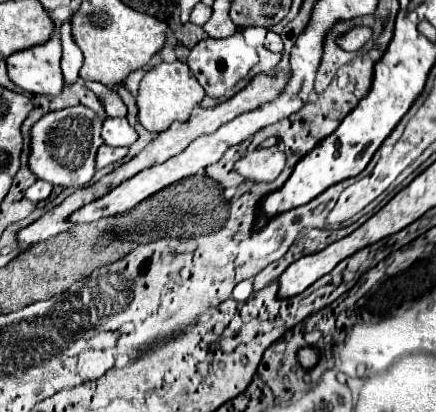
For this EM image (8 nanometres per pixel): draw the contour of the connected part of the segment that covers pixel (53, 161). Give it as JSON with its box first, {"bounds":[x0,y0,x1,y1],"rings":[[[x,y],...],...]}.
{"bounds":[29,105,103,187],"rings":[[[83,105],[53,111],[39,119],[31,129],[31,157],[29,167],[37,179],[61,187],[83,187],[95,175],[95,155],[103,145],[101,121]]]}

